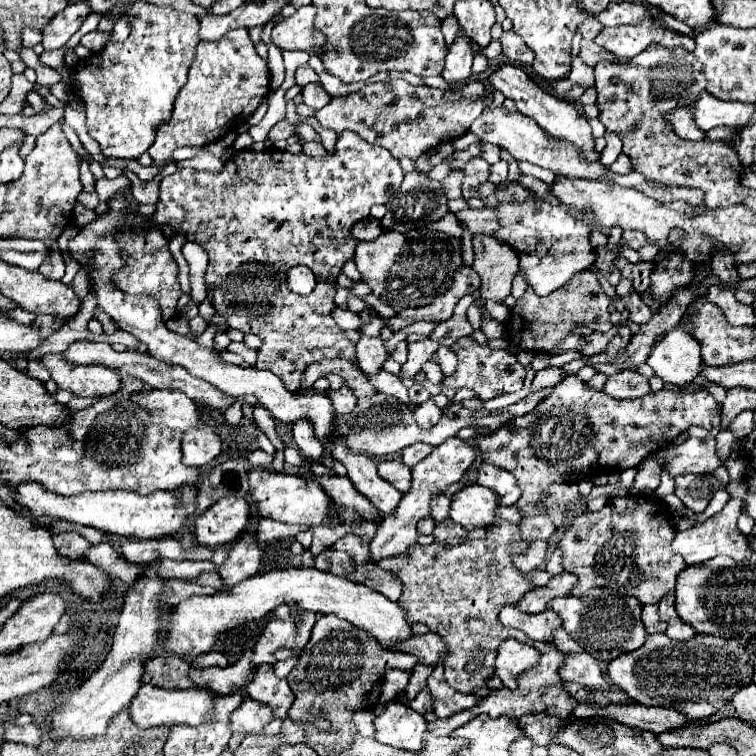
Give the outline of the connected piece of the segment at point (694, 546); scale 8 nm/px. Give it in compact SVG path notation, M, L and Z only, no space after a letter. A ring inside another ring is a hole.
M730 498L728 504L718 514L714 514L712 518L708 518L700 526L692 526L690 530L678 532L674 542L672 542L672 550L680 552L680 556L684 556L686 564L690 564L690 566L692 564L700 564L704 560L710 560L710 558L714 558L718 554L730 556L730 558L734 558L738 562L748 560L750 554L752 554L750 552L750 544L748 544L748 538L738 530L737 526L740 510L742 510L742 500Z

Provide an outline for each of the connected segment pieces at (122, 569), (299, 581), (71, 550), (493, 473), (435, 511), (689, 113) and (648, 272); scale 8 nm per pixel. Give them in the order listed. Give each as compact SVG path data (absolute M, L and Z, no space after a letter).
M96 544L96 546L92 546L88 550L86 560L96 564L96 566L100 566L102 570L118 576L126 584L132 584L132 576L136 576L136 572L140 572L140 564L128 564L118 554L118 550L114 550L110 544Z
M288 568L288 570L272 570L266 574L252 576L240 582L230 592L220 590L214 596L194 596L190 600L180 602L172 610L166 648L178 656L204 654L212 648L216 634L236 628L250 620L258 620L264 614L272 612L276 606L292 604L292 602L300 604L302 610L312 610L316 614L336 614L342 620L348 620L358 628L364 628L382 644L382 648L388 650L394 650L394 644L406 642L408 638L414 636L406 610L400 608L398 602L388 600L384 594L364 584L316 568Z
M60 532L54 536L54 540L56 540L56 548L60 548L64 556L72 556L72 558L83 558L91 547L90 542L82 538L78 532Z
M482 464L478 474L478 484L494 490L500 496L502 506L512 506L520 498L520 488L516 484L516 478L502 468L496 468L492 464Z
M446 496L436 498L436 504L432 506L432 518L436 522L442 522L442 520L450 518L450 498L446 498Z
M680 108L680 110L670 110L666 112L666 120L676 128L676 134L680 134L686 140L704 140L706 132L698 128L694 120L694 110L692 108Z
M616 258L616 266L620 268L620 272L622 272L624 278L632 280L632 284L634 284L634 288L636 288L638 292L644 292L644 290L650 288L650 276L652 276L652 272L656 270L654 262L630 264L630 262L626 262L624 258Z

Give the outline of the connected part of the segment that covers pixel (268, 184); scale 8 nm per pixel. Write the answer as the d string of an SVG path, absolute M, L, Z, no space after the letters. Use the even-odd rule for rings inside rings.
M342 132L338 136L338 146L332 154L324 154L324 156L306 156L306 154L290 154L286 150L238 150L232 154L230 160L226 160L224 168L220 172L208 172L208 170L192 170L192 168L178 168L174 174L162 178L162 186L160 186L160 202L156 204L156 212L154 216L148 218L148 226L170 226L174 232L178 234L184 234L186 238L190 240L196 240L202 248L206 248L208 256L210 256L210 264L208 264L208 272L206 272L206 284L208 284L208 298L212 300L212 306L214 308L228 308L228 326L230 328L236 328L244 334L256 334L264 340L262 348L258 350L258 362L256 362L256 368L260 370L272 370L276 376L280 376L284 382L286 382L286 388L290 392L306 392L302 390L302 376L304 376L304 370L308 364L314 364L318 360L324 360L324 358L346 358L346 360L352 360L356 356L356 348L354 348L354 342L348 340L344 336L344 332L338 328L338 324L334 322L334 316L332 316L332 310L336 308L334 304L334 296L336 296L336 288L338 288L338 274L342 272L342 266L354 258L354 250L356 250L356 244L358 240L352 236L352 226L366 218L370 214L370 208L374 204L386 204L390 200L390 196L398 190L398 186L402 184L402 166L396 158L392 158L392 154L386 150L386 148L380 148L380 146L374 146L374 144L368 144L366 140L360 140L360 136L356 136L354 132ZM298 264L304 264L308 266L314 276L316 276L316 288L308 294L308 296L300 296L300 294L294 294L292 290L288 290L288 284L286 284L286 272L292 268L292 266L298 266Z

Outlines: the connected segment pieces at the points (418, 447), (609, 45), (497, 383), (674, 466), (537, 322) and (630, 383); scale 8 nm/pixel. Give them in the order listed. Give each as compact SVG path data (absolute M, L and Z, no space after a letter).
M418 442L418 444L412 444L412 446L404 448L404 452L402 452L402 460L404 460L404 464L406 464L406 466L410 466L410 468L412 468L414 464L418 464L418 462L420 462L420 458L428 456L428 452L432 452L432 446Z
M640 24L640 26L614 26L614 28L604 28L594 42L602 48L606 48L608 52L616 54L618 58L632 58L636 54L640 54L644 48L648 48L648 44L658 42L664 44L666 48L674 48L674 46L684 46L688 50L694 48L694 38L692 36L682 36L674 30L668 30L666 26L656 26L652 28L652 24Z
M464 336L460 338L452 350L456 352L458 356L458 368L454 374L446 376L444 378L444 386L446 388L452 388L452 390L460 390L460 388L470 388L478 394L480 400L490 400L494 396L498 396L500 392L518 392L524 384L524 376L526 376L526 370L524 366L516 360L514 354L506 352L506 350L496 350L496 352L490 352L488 346L482 346L478 344L476 340L472 340L470 336Z
M708 436L704 440L700 438L688 438L684 444L676 448L668 448L662 452L656 452L656 458L660 464L664 464L672 476L678 474L704 474L714 472L718 466L722 466L722 460L716 452L716 440L714 436Z
M592 270L578 272L564 288L558 288L544 298L536 296L532 288L526 288L524 296L518 298L516 306L510 310L512 314L506 322L506 338L518 350L526 350L532 354L562 354L562 340L580 326L586 326L594 332L608 332L614 326L610 322L608 304L608 296L604 294Z
M624 370L624 372L608 378L604 392L614 396L616 400L634 400L634 398L642 398L642 396L650 394L650 384L648 384L646 376L642 376L634 370Z

